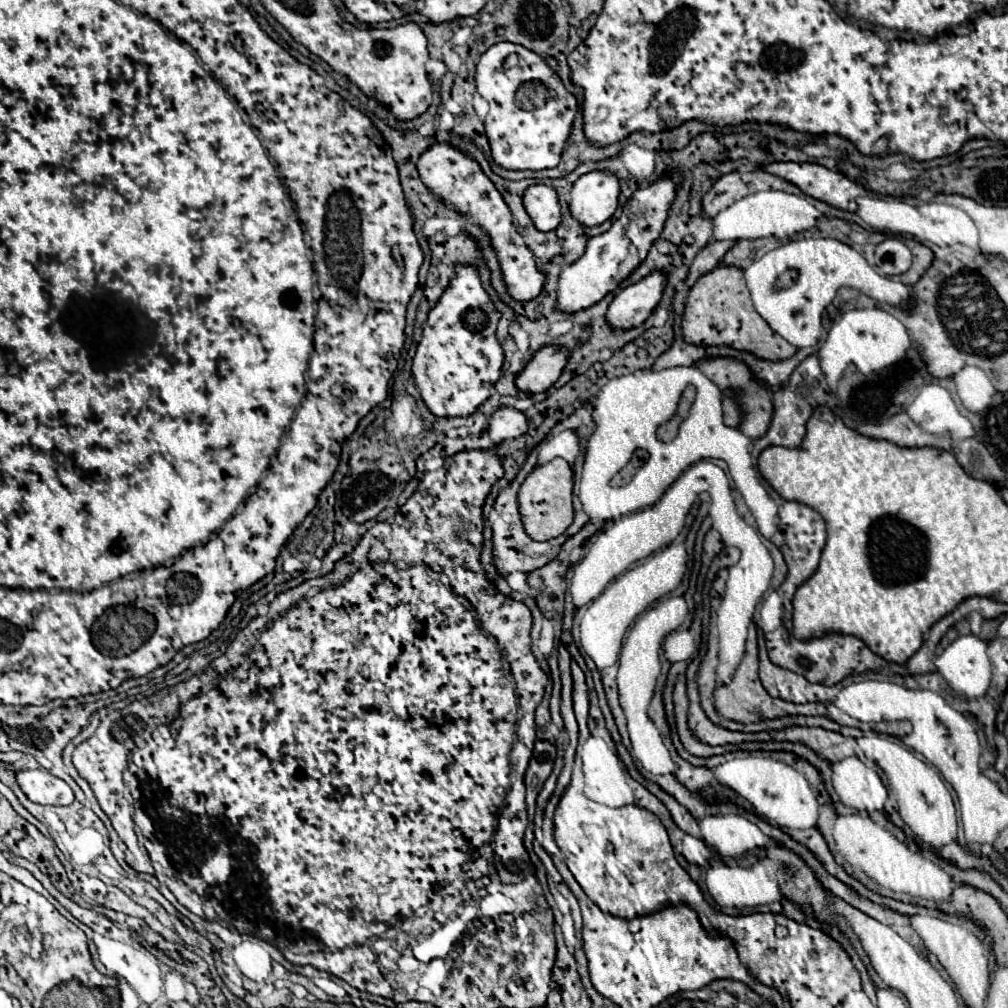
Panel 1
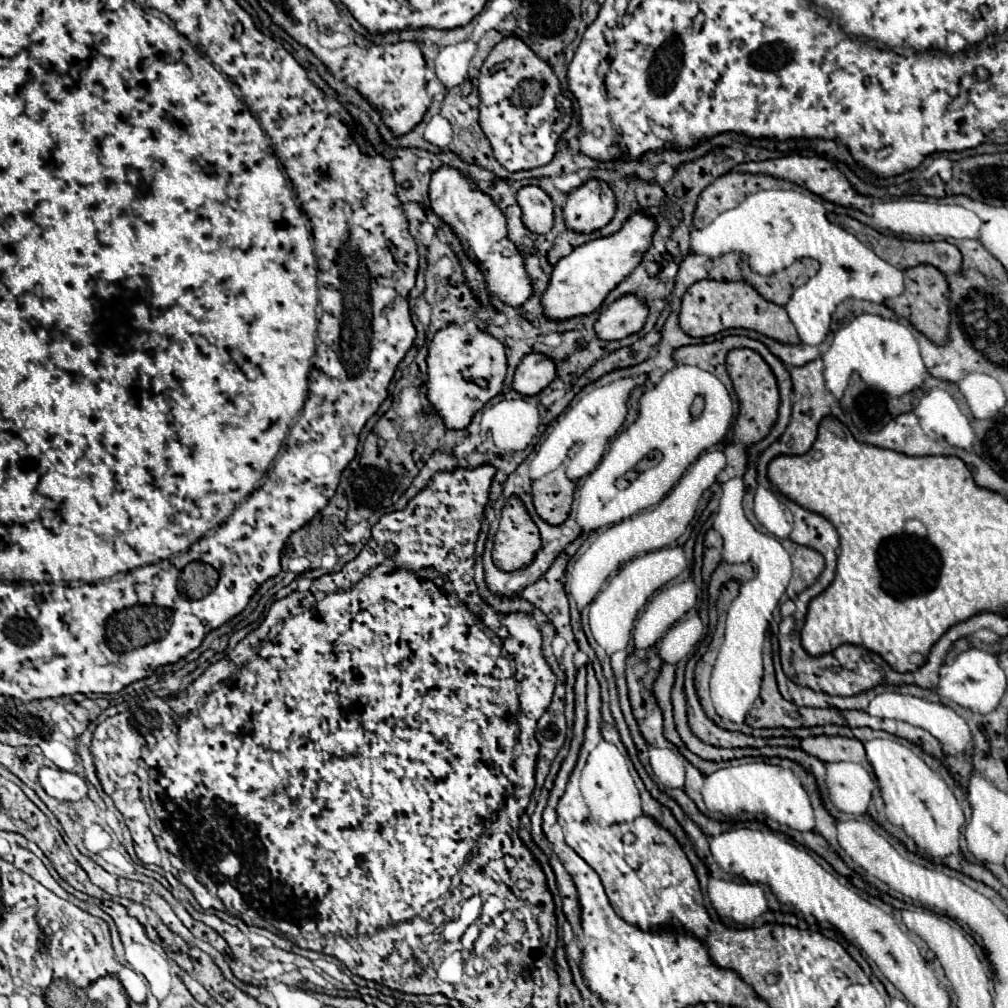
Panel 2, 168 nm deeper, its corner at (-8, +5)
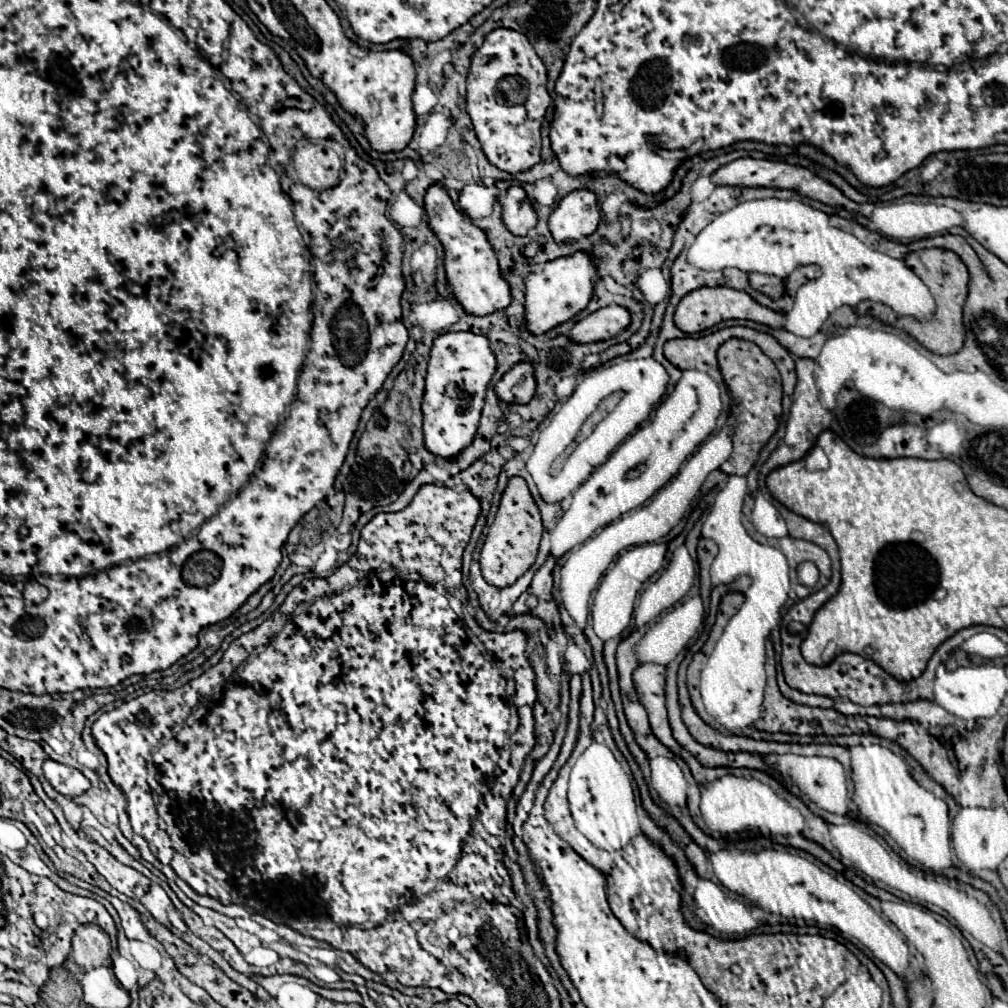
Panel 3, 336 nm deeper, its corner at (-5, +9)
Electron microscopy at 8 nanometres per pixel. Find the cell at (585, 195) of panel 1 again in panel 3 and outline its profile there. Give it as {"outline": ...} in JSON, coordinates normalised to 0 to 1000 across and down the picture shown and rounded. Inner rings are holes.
{"outline":[[[572,188],[561,194],[545,214],[545,230],[553,242],[580,236],[592,228],[596,208],[592,194],[584,188]]]}

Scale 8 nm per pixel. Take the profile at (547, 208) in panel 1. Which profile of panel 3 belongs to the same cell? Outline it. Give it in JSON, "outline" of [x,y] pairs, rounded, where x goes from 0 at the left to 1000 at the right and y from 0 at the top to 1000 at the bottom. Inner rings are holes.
{"outline":[[[509,185],[503,188],[499,198],[499,222],[511,234],[523,234],[523,230],[533,222],[533,212],[521,202],[521,196],[521,188]]]}

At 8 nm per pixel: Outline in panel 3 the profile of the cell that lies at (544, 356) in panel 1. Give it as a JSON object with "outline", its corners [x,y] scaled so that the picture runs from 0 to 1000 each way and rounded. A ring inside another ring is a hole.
{"outline":[[[513,361],[509,363],[491,383],[491,391],[499,401],[523,401],[531,391],[529,363]]]}

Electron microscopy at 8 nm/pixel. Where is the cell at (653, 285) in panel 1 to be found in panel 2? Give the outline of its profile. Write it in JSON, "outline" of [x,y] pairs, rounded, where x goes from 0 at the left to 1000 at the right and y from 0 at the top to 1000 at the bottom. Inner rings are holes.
{"outline":[[[619,292],[607,300],[591,317],[591,331],[597,337],[615,337],[633,329],[643,315],[643,304],[633,292]]]}

